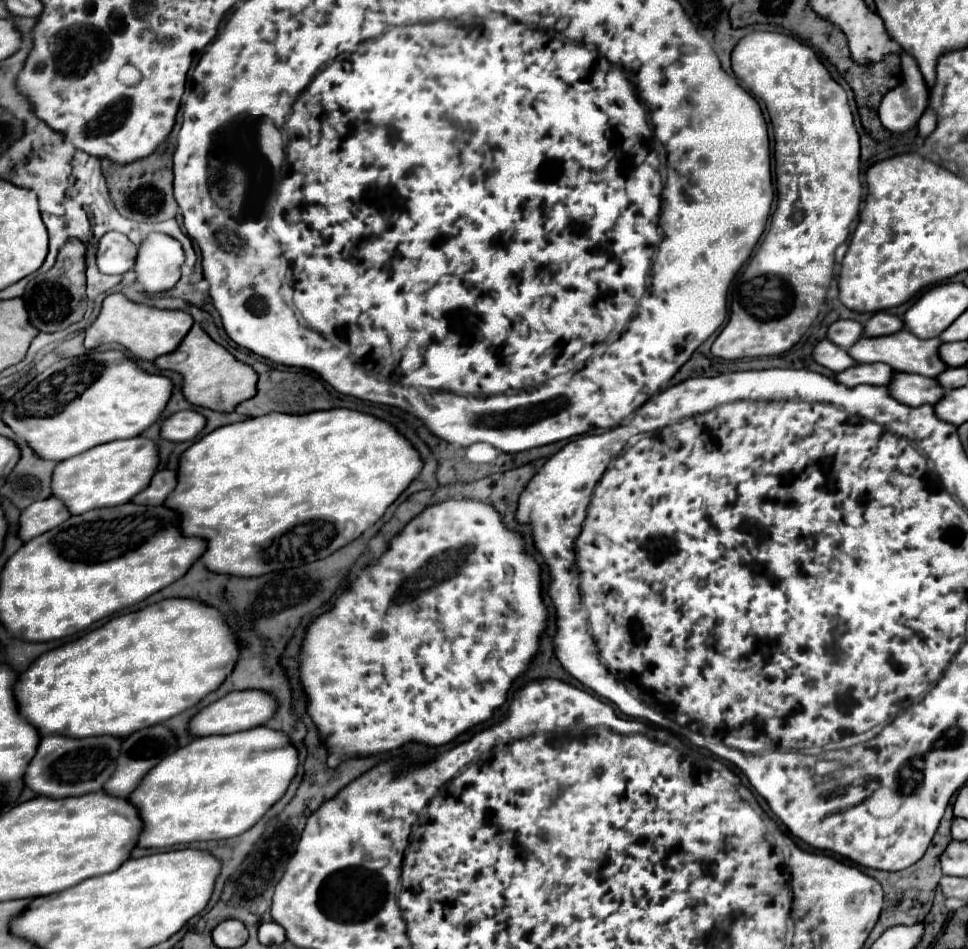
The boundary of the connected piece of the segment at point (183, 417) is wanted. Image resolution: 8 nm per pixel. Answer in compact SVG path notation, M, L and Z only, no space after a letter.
M181 410L169 416L161 426L161 436L173 442L193 440L207 424L207 418L197 410Z

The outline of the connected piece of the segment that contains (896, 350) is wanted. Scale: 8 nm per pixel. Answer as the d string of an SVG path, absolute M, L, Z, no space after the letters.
M901 330L893 336L881 336L881 338L861 338L849 354L859 362L859 364L873 364L873 362L885 362L893 366L899 372L911 372L911 374L921 374L921 376L933 376L937 378L941 372L947 370L947 364L939 356L939 346L941 338L931 338L931 340L921 340L915 334Z

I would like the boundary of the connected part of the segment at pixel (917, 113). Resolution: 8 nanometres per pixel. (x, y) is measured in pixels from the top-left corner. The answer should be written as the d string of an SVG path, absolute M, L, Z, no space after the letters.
M901 54L903 84L887 92L879 106L881 124L891 132L907 132L917 126L929 104L929 88L909 54Z

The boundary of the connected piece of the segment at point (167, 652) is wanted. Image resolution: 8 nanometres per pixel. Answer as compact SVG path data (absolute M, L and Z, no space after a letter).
M167 598L137 612L111 618L101 628L45 652L19 676L15 698L21 716L33 724L41 736L55 732L75 738L103 734L123 738L139 728L165 722L199 704L227 680L239 654L239 640L231 636L231 628L223 624L223 616L219 616L217 608L211 608L201 600Z

